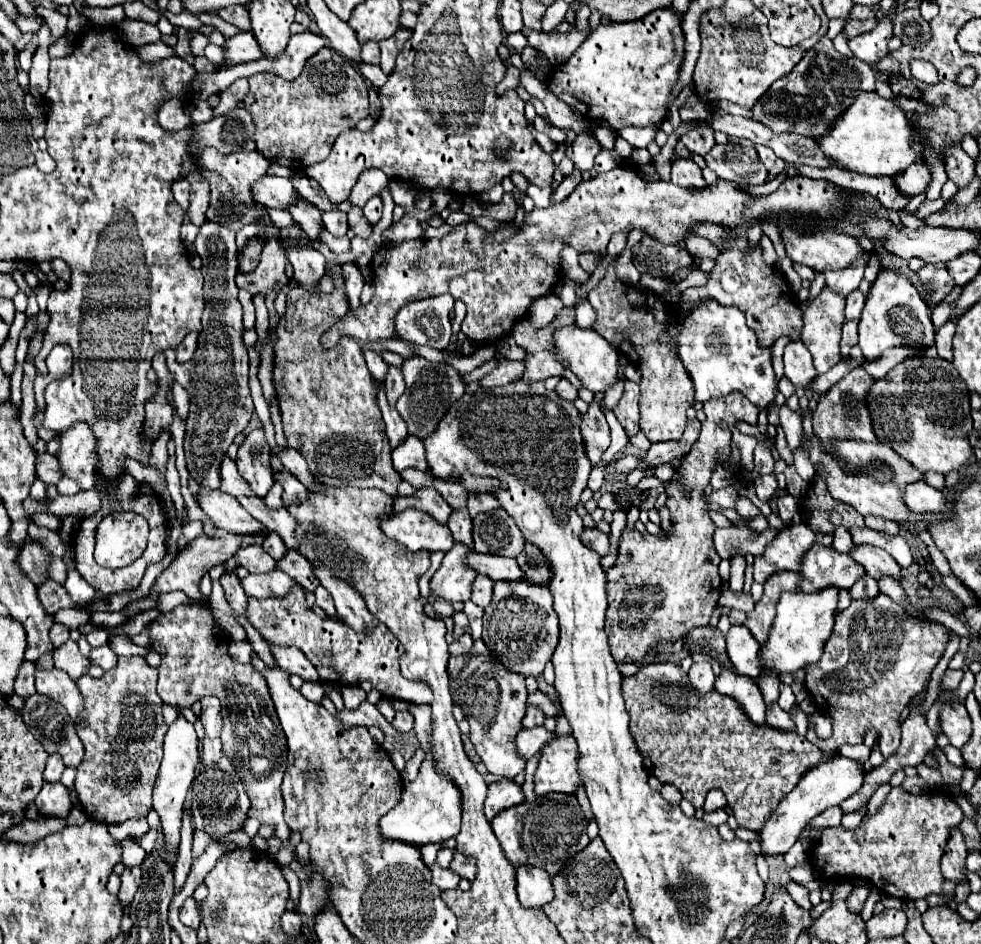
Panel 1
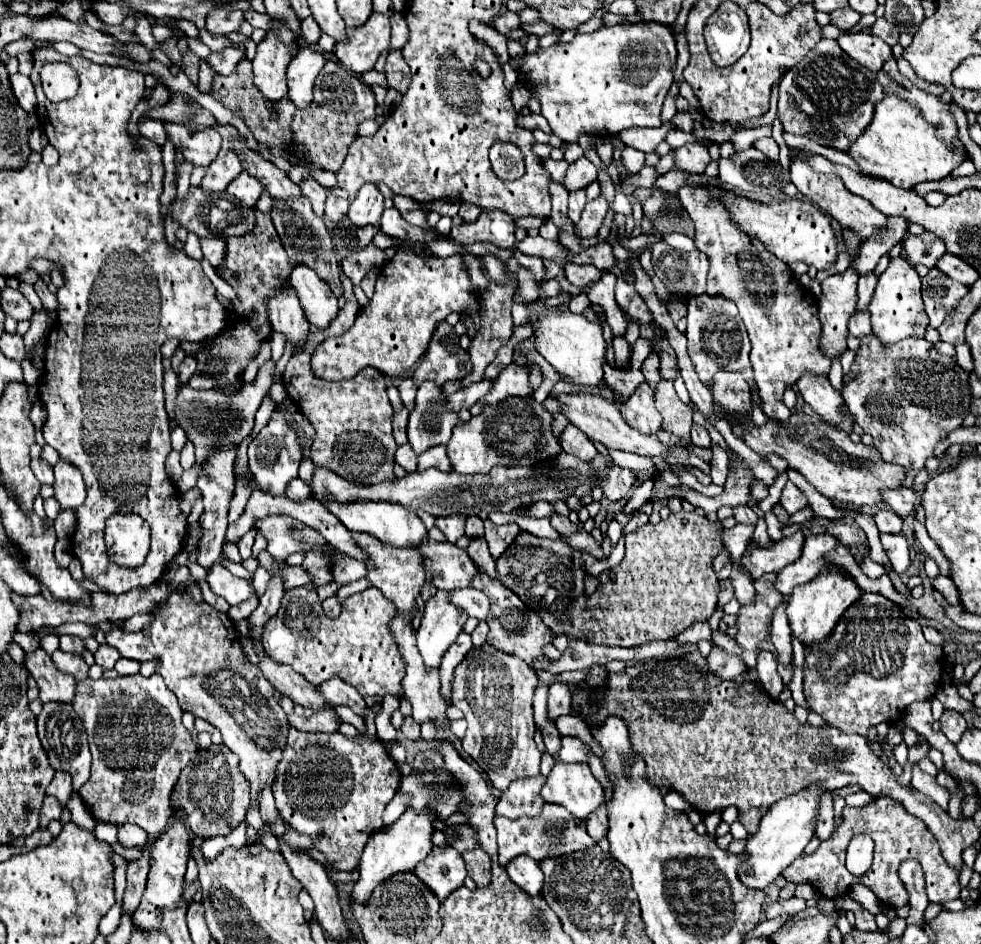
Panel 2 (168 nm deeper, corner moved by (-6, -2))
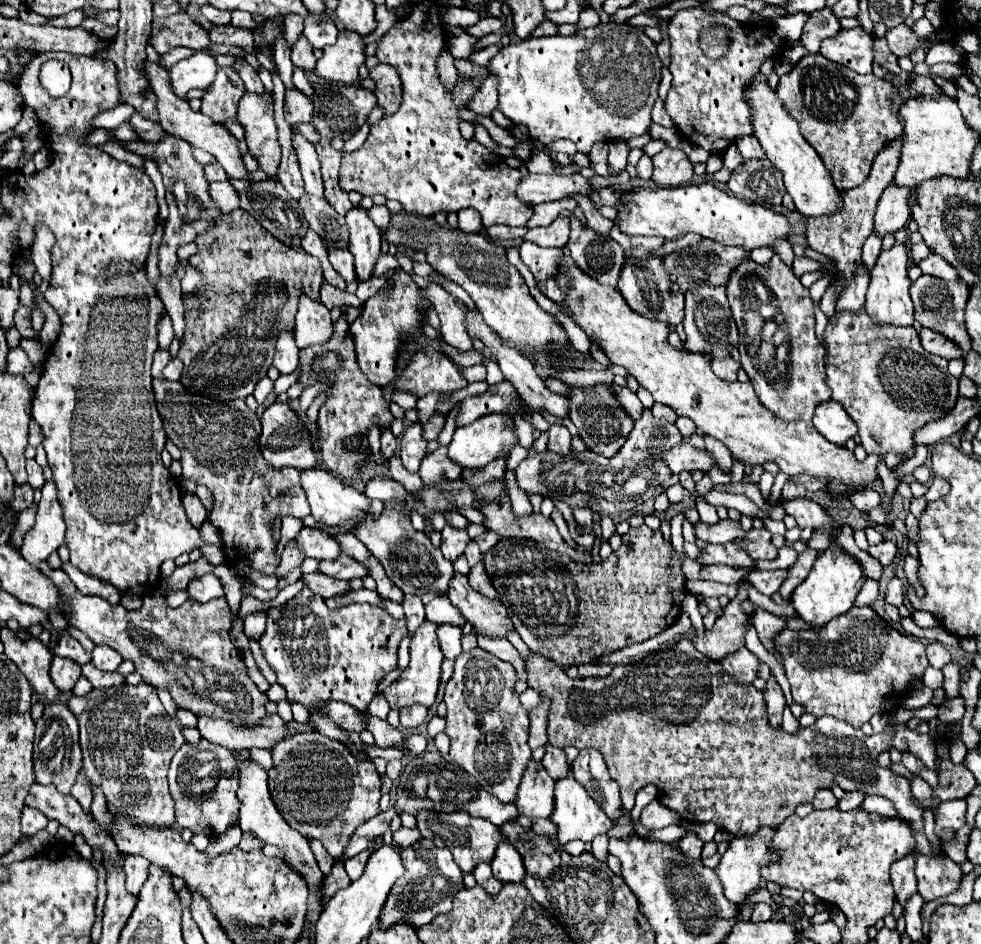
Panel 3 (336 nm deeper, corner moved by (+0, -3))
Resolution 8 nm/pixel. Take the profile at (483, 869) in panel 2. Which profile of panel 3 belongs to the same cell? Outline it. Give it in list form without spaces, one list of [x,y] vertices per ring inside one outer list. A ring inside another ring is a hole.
[[[479,864],[479,866],[473,870],[473,876],[477,878],[477,884],[483,886],[483,888],[485,888],[489,894],[493,894],[493,896],[495,896],[497,892],[501,892],[501,888],[503,888],[503,882],[493,876],[489,864]]]

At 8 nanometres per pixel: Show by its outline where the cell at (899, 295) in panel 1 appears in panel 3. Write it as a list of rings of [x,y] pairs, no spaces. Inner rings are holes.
[[[895,244],[889,250],[883,250],[871,270],[871,282],[867,290],[865,308],[875,322],[887,322],[897,326],[911,326],[913,324],[913,302],[909,298],[911,280],[907,278],[907,264],[909,264],[909,250],[905,244]]]

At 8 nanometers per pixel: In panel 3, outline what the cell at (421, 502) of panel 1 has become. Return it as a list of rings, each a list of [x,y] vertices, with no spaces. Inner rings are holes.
[[[445,526],[443,528],[443,544],[441,544],[441,552],[447,560],[455,562],[461,554],[465,554],[465,548],[469,544],[469,536],[465,530],[457,530],[453,526]]]

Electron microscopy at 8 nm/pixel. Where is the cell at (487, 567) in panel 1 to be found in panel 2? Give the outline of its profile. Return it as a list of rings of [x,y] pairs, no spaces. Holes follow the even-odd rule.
[[[423,539],[419,553],[427,559],[427,579],[435,583],[437,589],[461,589],[481,573],[475,561],[465,549],[453,543],[433,543]]]

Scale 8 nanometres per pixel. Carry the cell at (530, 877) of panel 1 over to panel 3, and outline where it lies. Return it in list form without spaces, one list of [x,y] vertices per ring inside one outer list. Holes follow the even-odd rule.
[[[501,842],[497,846],[495,856],[491,860],[491,868],[493,868],[493,874],[503,882],[521,882],[525,872],[519,852],[507,842]]]

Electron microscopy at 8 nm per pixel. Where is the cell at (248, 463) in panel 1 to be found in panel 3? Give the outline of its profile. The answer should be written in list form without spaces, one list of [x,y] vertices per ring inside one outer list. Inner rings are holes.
[[[275,402],[271,408],[267,408],[261,416],[261,424],[263,424],[263,432],[261,432],[261,452],[265,456],[265,460],[269,464],[273,464],[273,468],[285,468],[285,466],[293,466],[297,470],[307,470],[307,468],[315,468],[317,466],[317,456],[313,450],[313,442],[311,442],[311,434],[309,430],[301,424],[299,416],[291,410],[289,404],[281,404]]]

